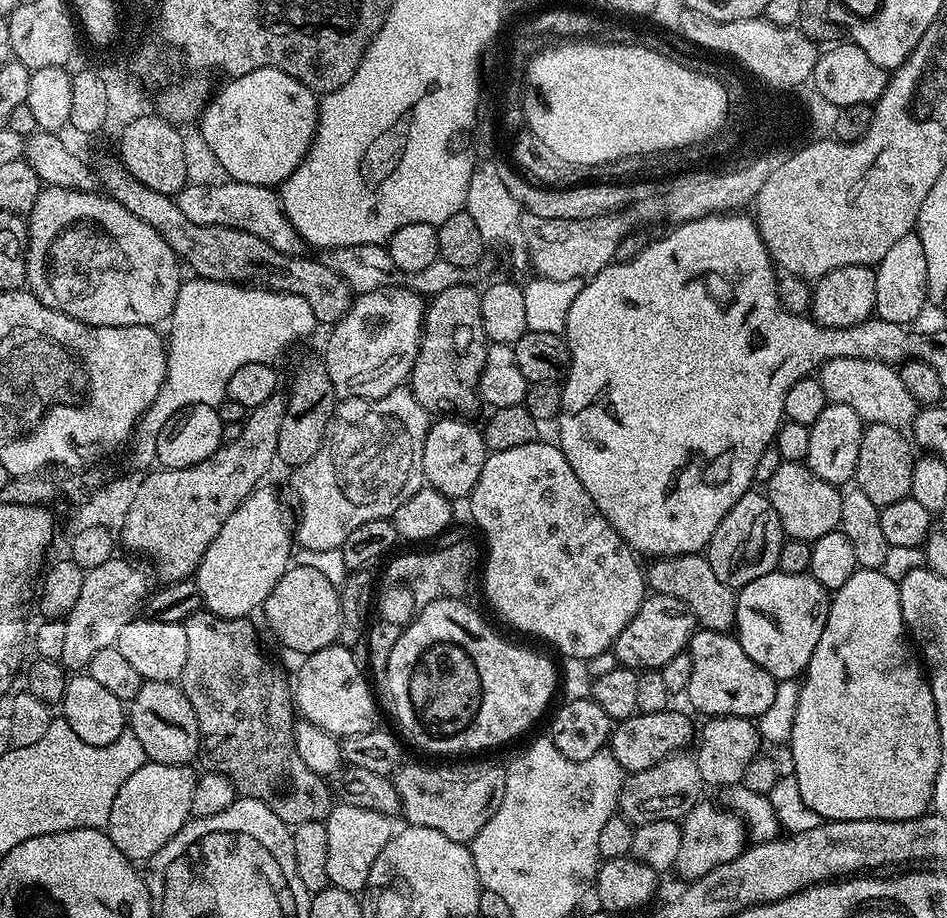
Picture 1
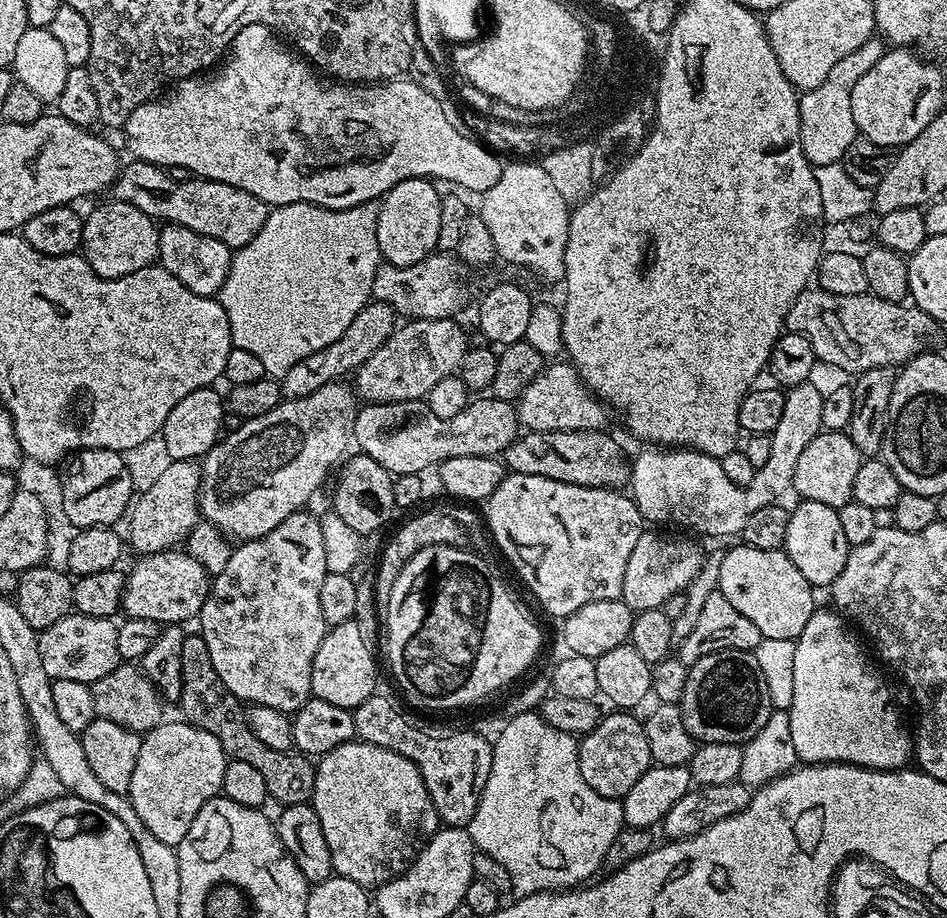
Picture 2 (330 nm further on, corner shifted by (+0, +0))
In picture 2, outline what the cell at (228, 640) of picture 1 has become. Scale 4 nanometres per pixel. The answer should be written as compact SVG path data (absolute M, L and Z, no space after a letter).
M199 634L185 635L182 642L182 690L178 707L184 711L183 719L187 723L192 724L195 728L206 730L206 734L214 734L214 738L218 738L228 760L241 760L247 762L249 766L255 766L261 772L262 779L266 781L269 797L273 801L276 799L277 805L306 804L311 801L316 781L316 769L313 761L295 751L270 750L270 746L266 746L260 739L254 738L254 734L248 729L245 705L234 694L230 694L230 690L226 690L226 682L222 682L222 678L218 678L218 670L214 670L214 662L210 662L210 650L206 650L206 642Z

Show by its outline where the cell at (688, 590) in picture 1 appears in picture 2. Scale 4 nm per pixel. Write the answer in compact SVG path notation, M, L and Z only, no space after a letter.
M595 428L537 432L528 430L517 435L516 441L502 454L502 460L508 472L538 474L542 478L554 478L558 482L570 482L574 486L620 490L631 481L632 465L629 457L624 457L619 442L606 433L607 431Z

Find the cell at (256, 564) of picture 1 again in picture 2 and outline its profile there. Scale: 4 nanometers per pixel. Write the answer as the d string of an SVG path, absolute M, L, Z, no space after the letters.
M169 550L158 553L141 555L133 566L132 573L127 573L124 582L124 603L122 612L125 617L134 620L153 620L158 625L183 625L184 620L195 621L199 617L202 606L208 597L210 587L210 574L186 550Z

